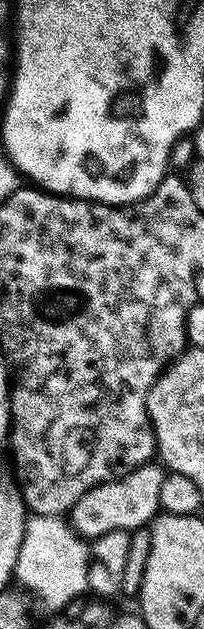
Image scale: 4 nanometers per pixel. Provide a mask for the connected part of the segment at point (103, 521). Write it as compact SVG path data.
M148 463L129 471L123 477L116 477L113 481L93 487L93 491L81 495L81 499L77 499L77 503L69 510L71 526L84 539L100 537L105 535L105 531L134 531L150 526L155 514L160 512L161 483L164 476L162 464Z

